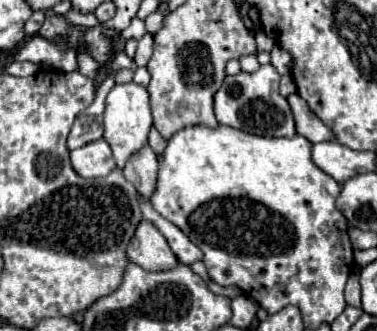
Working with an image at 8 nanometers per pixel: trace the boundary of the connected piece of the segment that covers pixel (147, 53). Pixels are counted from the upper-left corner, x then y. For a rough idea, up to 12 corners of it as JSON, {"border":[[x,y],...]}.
{"border":[[152,36],[138,42],[136,66],[146,66],[152,56]]}

